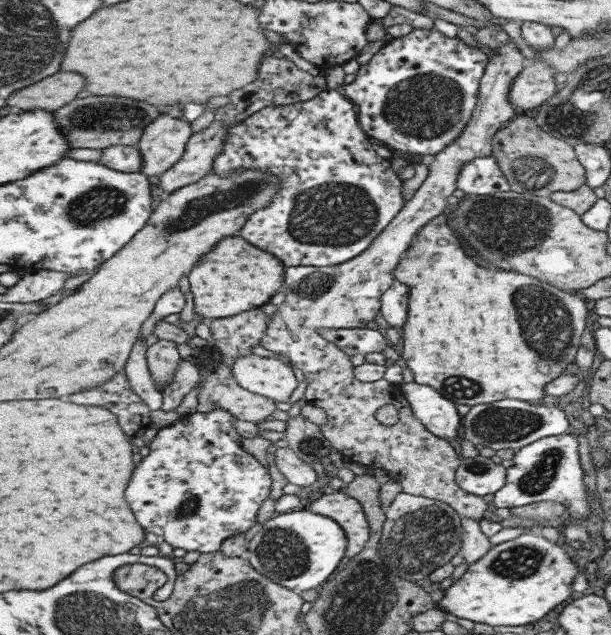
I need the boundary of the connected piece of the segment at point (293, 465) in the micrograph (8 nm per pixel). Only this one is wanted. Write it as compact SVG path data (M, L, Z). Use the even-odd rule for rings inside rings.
M288 446L275 452L275 464L287 481L295 485L307 487L317 481L317 473L306 461L303 461L295 450Z

